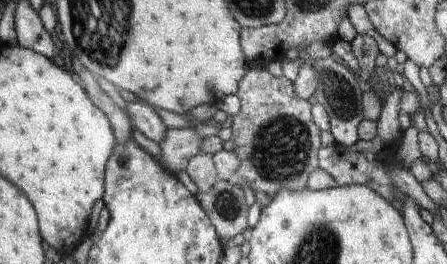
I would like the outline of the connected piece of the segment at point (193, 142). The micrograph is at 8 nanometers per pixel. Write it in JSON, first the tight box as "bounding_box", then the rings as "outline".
{"bounding_box":[159,128,203,175],"outline":[[[194,128],[185,130],[168,129],[165,132],[163,142],[159,142],[159,150],[161,150],[161,166],[175,175],[177,170],[183,170],[188,161],[197,154],[200,154],[200,142],[203,139],[197,135]]]}

